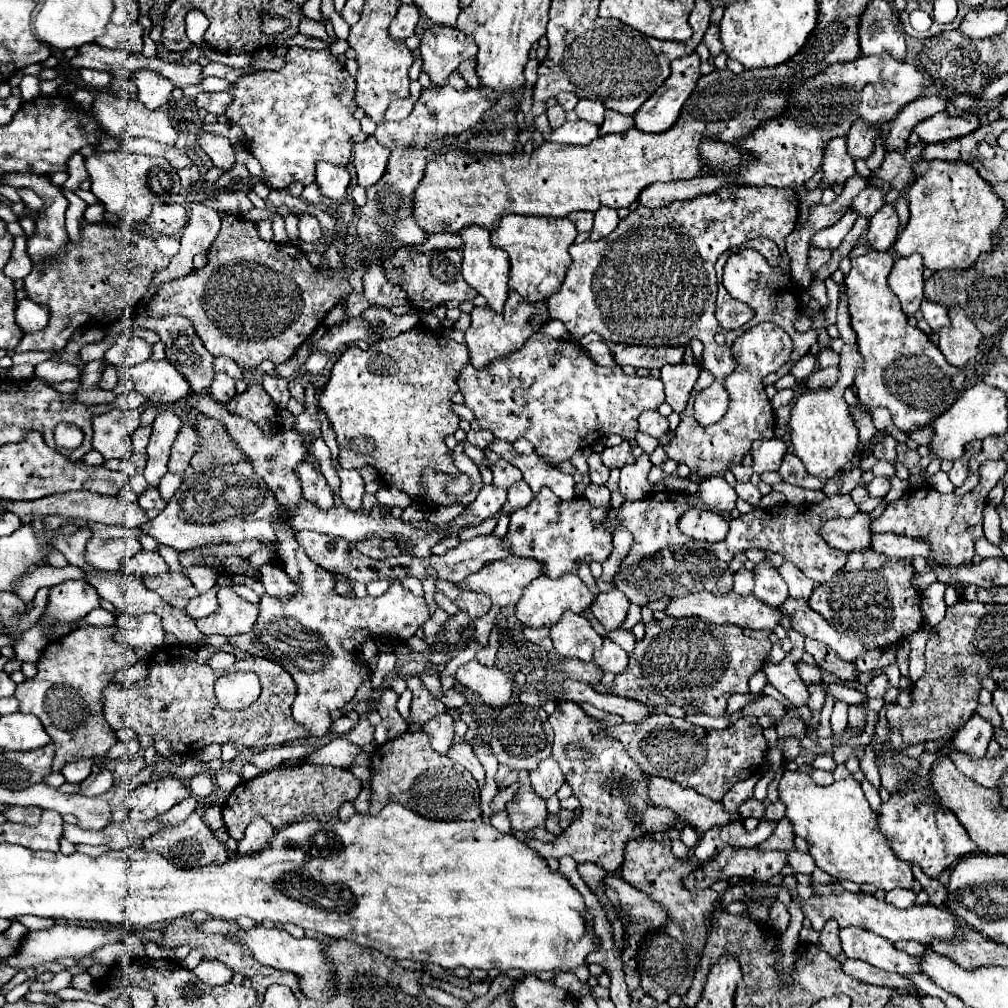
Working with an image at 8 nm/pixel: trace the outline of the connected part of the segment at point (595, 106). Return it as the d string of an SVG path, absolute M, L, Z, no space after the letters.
M580 99L574 111L576 111L576 115L578 115L580 119L584 119L584 121L592 121L592 123L602 125L606 107L604 107L598 99Z

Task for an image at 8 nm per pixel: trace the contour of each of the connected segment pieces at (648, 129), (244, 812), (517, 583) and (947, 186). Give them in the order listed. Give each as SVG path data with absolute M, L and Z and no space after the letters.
M696 53L680 57L672 63L672 73L670 77L662 83L662 87L658 91L654 91L654 95L636 111L634 119L636 119L636 129L644 131L644 133L662 133L668 131L670 127L674 127L674 123L680 117L680 109L686 103L686 99L690 97L692 89L696 87L698 79L700 79L700 57Z
M314 763L282 765L272 769L270 773L260 773L258 777L240 783L230 793L222 815L230 837L240 841L254 817L264 817L274 829L300 821L304 817L336 817L340 805L344 801L354 801L360 793L360 787L360 781L348 769Z
M508 557L498 563L488 563L478 573L468 575L460 587L482 591L490 595L492 603L502 607L516 607L520 595L524 595L524 587L540 575L544 575L544 565L540 561L528 557Z
M920 161L914 165L914 183L908 191L910 221L898 235L894 249L908 257L920 253L924 267L966 269L974 265L980 253L992 251L994 235L1006 217L1006 207L978 171L964 161Z

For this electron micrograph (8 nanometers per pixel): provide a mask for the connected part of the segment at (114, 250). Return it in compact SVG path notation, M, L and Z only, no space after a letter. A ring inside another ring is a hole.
M84 225L80 243L68 243L66 253L58 263L34 267L32 273L24 277L26 297L48 307L50 319L44 331L24 333L20 345L14 351L60 351L78 329L108 327L124 313L134 313L154 271L164 269L168 263L170 257L158 251L152 237L124 231L116 225Z

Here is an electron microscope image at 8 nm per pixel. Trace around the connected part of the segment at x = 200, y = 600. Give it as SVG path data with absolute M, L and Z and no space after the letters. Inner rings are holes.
M210 589L210 591L198 595L196 599L192 599L186 607L186 613L190 613L194 619L202 619L202 617L216 613L216 609L220 609L218 599L216 599L216 591Z

